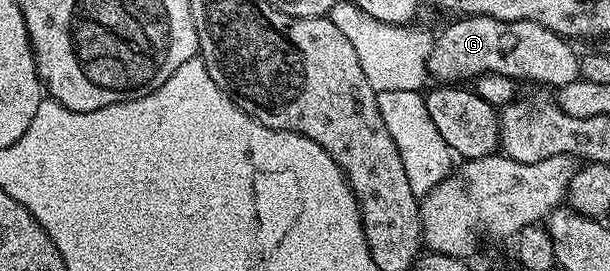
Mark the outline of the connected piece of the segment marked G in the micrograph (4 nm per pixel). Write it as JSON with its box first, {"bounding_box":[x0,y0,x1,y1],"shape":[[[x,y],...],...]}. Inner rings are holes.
{"bounding_box":[428,16,581,90],"shape":[[[467,16],[464,18],[454,19],[454,24],[449,24],[440,33],[436,33],[433,41],[433,49],[430,52],[428,75],[437,82],[473,82],[479,76],[487,76],[489,74],[497,74],[509,77],[511,80],[524,82],[524,80],[534,80],[537,84],[550,84],[553,90],[567,86],[568,83],[575,82],[579,79],[581,74],[581,62],[579,59],[579,52],[572,48],[570,41],[559,35],[558,32],[547,30],[543,26],[539,26],[539,22],[531,22],[530,20],[496,20],[490,16]]]}

